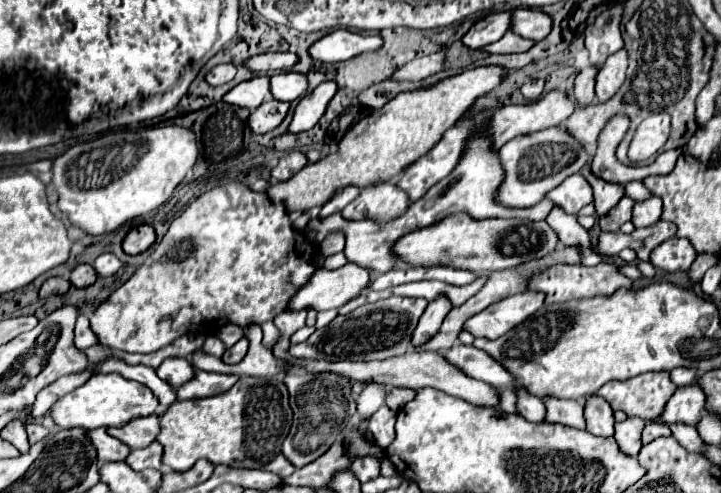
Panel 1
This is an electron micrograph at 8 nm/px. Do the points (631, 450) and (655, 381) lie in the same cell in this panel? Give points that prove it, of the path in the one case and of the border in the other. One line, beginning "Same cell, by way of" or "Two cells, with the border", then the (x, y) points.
Two cells, with the border (628, 417), (640, 417), (642, 420), (645, 420), (646, 422)

